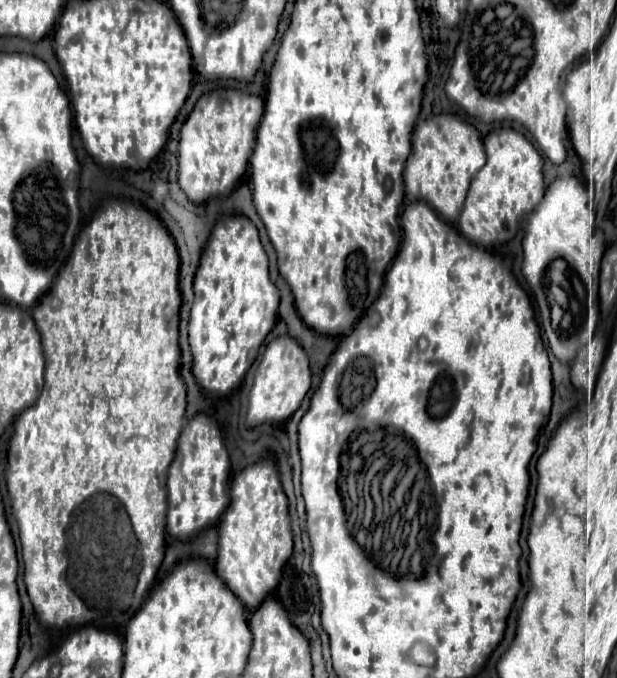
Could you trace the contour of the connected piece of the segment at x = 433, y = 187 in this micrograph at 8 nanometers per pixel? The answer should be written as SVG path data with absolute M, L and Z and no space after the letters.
M434 114L416 122L412 154L406 162L406 198L424 198L446 222L456 224L474 174L484 166L486 152L480 132L456 114Z

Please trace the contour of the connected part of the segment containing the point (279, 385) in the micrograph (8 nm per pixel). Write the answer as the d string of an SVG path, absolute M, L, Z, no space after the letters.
M292 336L274 338L256 368L254 386L250 392L250 410L248 410L248 426L256 426L260 422L282 422L290 418L306 392L310 390L310 364L304 346Z

